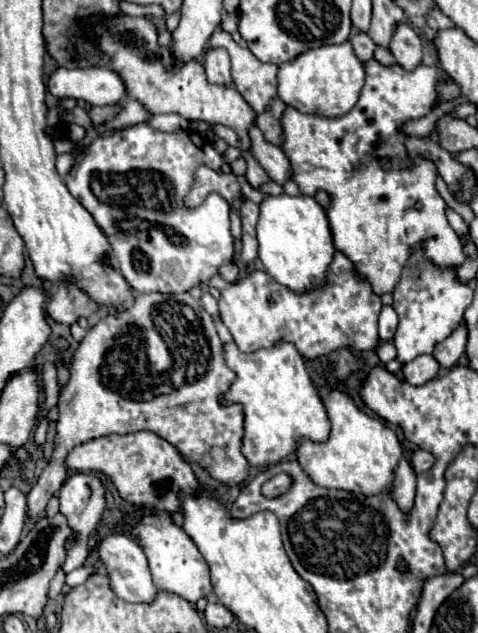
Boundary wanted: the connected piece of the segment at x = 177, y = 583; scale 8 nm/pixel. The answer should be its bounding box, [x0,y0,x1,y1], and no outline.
[131,513,213,603]

